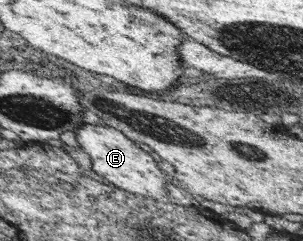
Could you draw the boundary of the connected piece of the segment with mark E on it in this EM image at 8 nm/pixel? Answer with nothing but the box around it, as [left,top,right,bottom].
[73,123,167,201]

